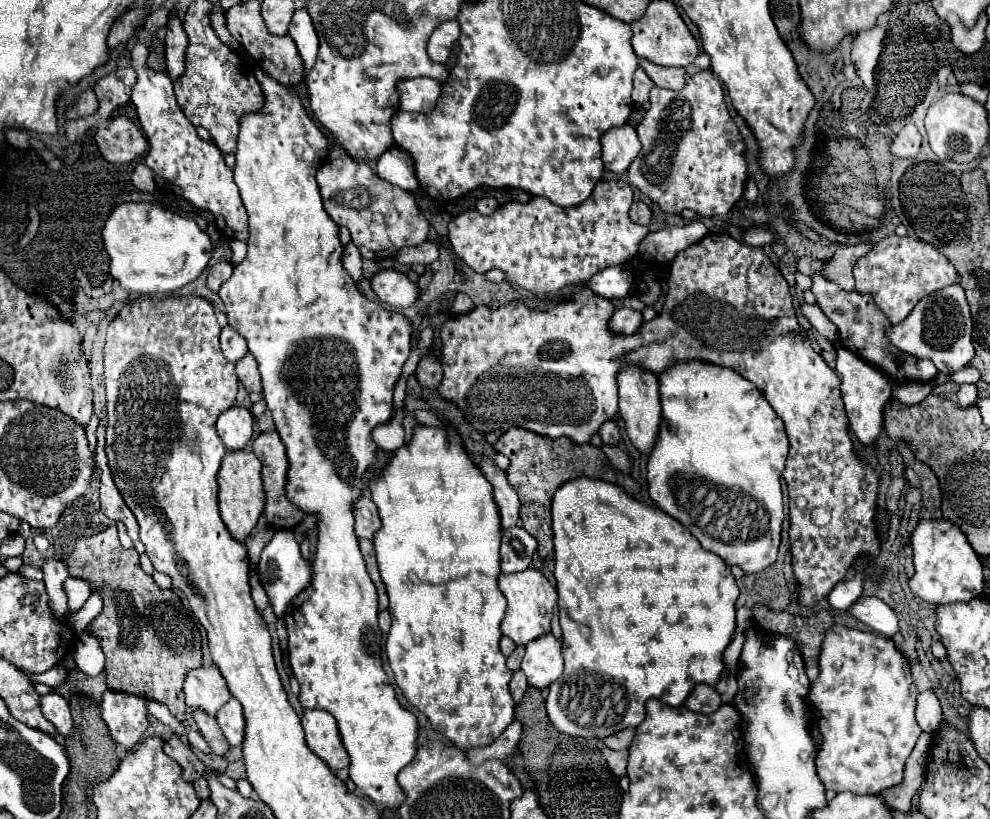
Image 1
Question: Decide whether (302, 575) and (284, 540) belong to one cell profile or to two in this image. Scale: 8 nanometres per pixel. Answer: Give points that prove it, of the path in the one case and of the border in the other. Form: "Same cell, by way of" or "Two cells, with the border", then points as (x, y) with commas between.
Same cell, by way of (300, 577)

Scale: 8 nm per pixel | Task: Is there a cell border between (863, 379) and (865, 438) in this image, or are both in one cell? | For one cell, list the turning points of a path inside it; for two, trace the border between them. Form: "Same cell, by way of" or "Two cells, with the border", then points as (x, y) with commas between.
Same cell, by way of (863, 405), (869, 432)

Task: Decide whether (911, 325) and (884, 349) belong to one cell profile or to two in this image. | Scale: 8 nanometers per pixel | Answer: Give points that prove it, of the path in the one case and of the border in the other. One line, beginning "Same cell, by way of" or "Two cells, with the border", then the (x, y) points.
Two cells, with the border (893, 325), (890, 329), (887, 329), (887, 335), (890, 337), (890, 340), (902, 352), (913, 354), (921, 359), (932, 360), (939, 373)

